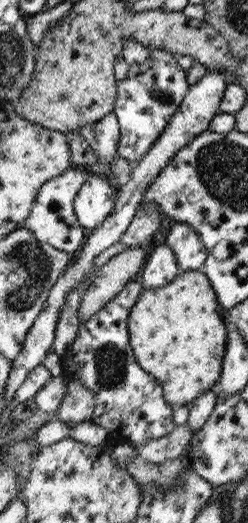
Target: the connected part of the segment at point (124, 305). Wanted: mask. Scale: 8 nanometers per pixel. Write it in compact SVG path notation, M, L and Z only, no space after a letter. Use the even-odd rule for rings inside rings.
M138 278L126 284L126 286L108 304L104 304L90 320L82 322L78 327L77 337L70 347L70 357L64 359L64 376L67 379L78 379L80 383L86 385L94 393L95 405L90 423L96 423L109 431L110 437L121 442L141 445L148 441L166 436L175 427L173 421L174 406L166 402L163 395L163 388L154 376L150 376L140 368L133 353L129 341L129 330L127 318L132 306L136 304L138 297L143 291Z

